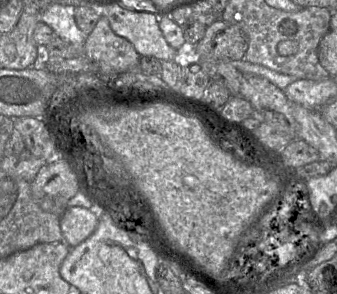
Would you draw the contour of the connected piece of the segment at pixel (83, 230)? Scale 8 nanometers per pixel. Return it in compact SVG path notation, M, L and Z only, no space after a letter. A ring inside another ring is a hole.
M68 207L60 217L63 241L75 247L86 240L98 224L94 212L83 207Z

